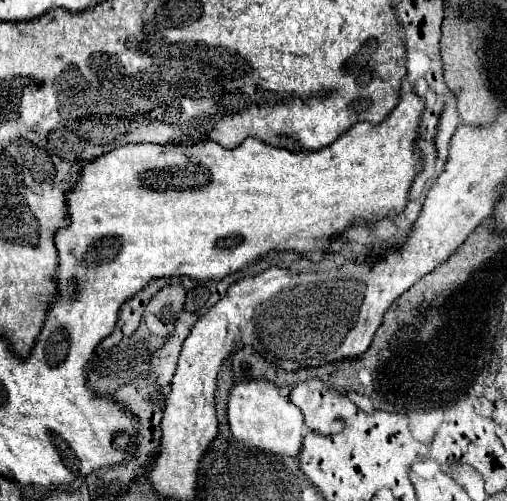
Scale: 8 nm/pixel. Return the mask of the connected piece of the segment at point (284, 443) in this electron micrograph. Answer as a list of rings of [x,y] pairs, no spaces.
[[[248,379],[236,383],[228,397],[228,423],[234,439],[244,441],[250,447],[264,449],[282,457],[296,457],[300,453],[304,435],[302,411],[286,395],[282,395],[280,387],[274,383],[264,379]]]

